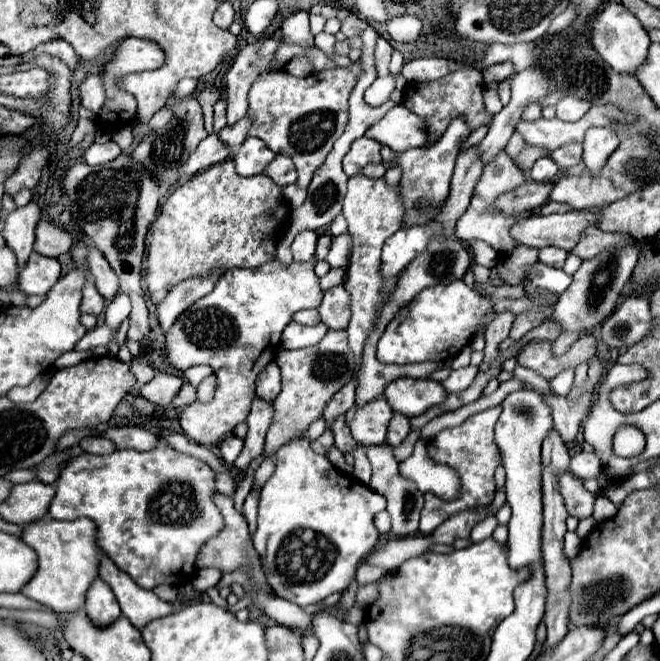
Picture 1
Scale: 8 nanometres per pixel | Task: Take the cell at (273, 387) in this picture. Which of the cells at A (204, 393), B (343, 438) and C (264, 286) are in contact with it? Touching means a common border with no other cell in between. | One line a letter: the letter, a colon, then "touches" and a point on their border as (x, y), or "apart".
A: apart
B: apart
C: touches (258, 374)

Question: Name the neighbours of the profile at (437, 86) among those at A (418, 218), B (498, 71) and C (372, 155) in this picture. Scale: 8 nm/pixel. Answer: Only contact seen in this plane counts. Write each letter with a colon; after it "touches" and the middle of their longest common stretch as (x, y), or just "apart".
A: touches (447, 129)
B: touches (483, 78)
C: apart

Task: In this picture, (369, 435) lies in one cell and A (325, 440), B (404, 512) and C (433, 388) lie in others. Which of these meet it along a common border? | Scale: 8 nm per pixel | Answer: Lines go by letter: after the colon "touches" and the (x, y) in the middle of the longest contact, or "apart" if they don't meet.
A: apart
B: touches (374, 444)
C: touches (388, 402)

